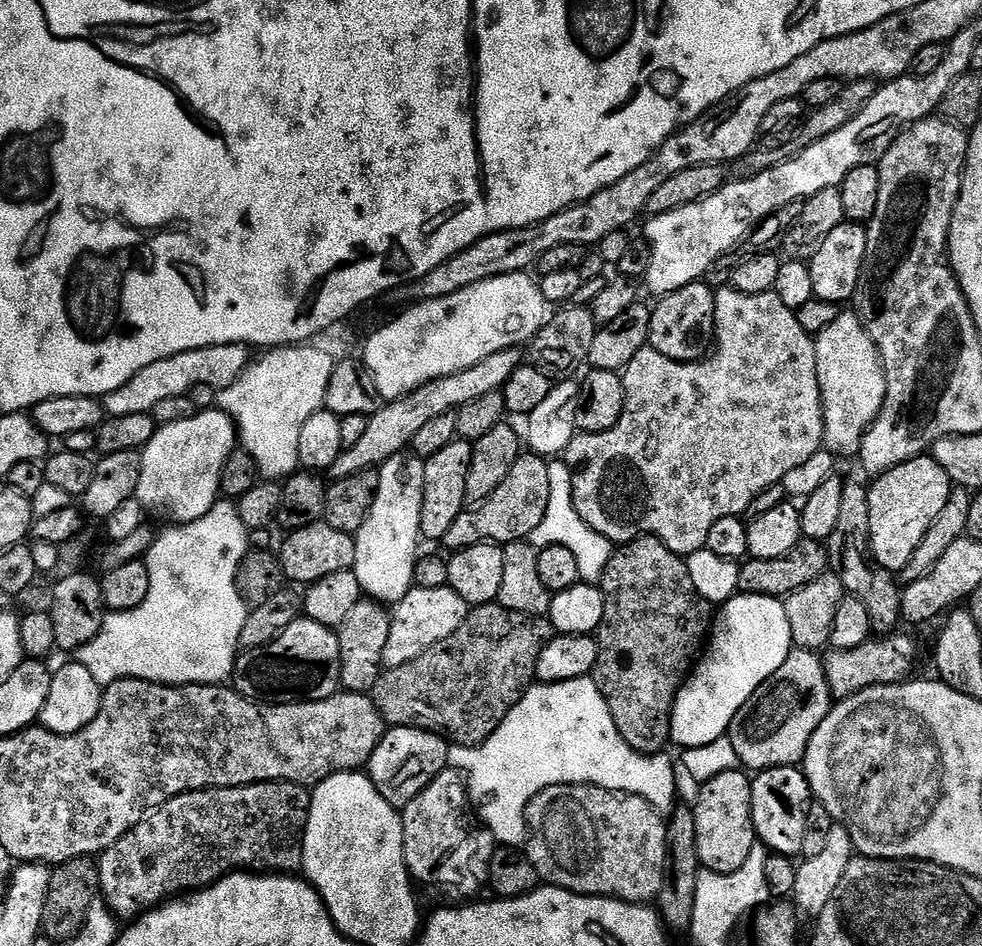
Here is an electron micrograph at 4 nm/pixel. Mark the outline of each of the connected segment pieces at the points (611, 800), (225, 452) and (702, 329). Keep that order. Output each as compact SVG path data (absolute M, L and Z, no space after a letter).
M559 784L542 790L531 802L524 812L524 818L528 822L528 839L526 841L526 855L528 860L538 870L541 881L545 885L554 888L565 888L576 892L580 896L610 896L618 900L625 900L631 904L651 905L657 899L662 890L664 871L666 870L666 834L668 825L665 817L657 812L654 805L644 801L642 797L634 796L626 792L612 792L609 789L599 788L596 784Z
M200 410L194 418L186 418L186 422L159 425L150 438L150 442L140 452L142 474L138 478L138 490L134 499L144 507L145 513L161 516L173 525L189 524L202 518L218 502L221 495L220 479L222 470L230 458L230 454L237 451L238 433L236 423L226 412L219 410Z
M704 282L679 288L652 308L648 343L671 360L699 360L707 357L716 331L716 292Z

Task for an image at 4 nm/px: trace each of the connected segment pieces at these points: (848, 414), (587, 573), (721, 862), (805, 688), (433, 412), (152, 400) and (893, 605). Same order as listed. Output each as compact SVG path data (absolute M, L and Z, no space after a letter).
M842 314L826 330L822 330L815 337L816 357L818 358L818 386L820 400L824 404L824 442L827 451L843 458L859 453L860 442L864 439L868 427L876 420L884 405L886 396L886 378L884 368L880 364L880 351L876 343L870 338L860 317L855 314Z
M556 458L549 463L550 470L550 506L546 506L546 518L542 518L542 526L534 530L530 538L533 548L539 550L557 544L566 546L566 550L572 551L574 559L578 561L578 574L581 581L586 584L599 585L600 575L606 570L614 551L612 541L598 534L578 514L572 497L572 469L563 459Z
M744 770L723 772L699 785L694 801L698 858L705 869L722 875L738 870L758 843L752 817L752 780Z
M796 648L786 662L746 698L742 710L734 714L726 739L734 746L734 754L738 754L745 769L791 768L803 761L814 730L818 730L833 703L823 659L815 651Z
M519 347L498 350L498 354L490 354L490 358L482 358L482 362L458 374L431 380L422 387L415 388L410 394L381 403L380 409L368 417L368 425L361 440L338 454L336 461L326 469L327 475L332 480L341 480L359 472L379 469L380 465L394 458L394 454L405 451L411 445L414 434L418 434L418 429L426 426L426 422L466 406L466 402L474 402L474 398L501 391L504 384L510 382L510 374L514 374L514 370L521 366L520 352Z
M219 344L162 358L162 362L154 362L154 366L138 370L138 374L134 374L134 378L130 378L126 386L118 386L118 390L103 397L105 413L108 416L151 413L154 406L158 406L158 402L163 402L165 398L189 395L194 386L210 386L217 390L228 388L240 379L240 375L248 367L250 363L248 352L250 348L246 344Z
M845 483L838 526L834 526L834 534L830 534L826 547L828 563L842 582L845 593L850 596L857 596L866 605L866 611L870 613L870 626L873 633L895 633L899 629L896 627L902 624L900 615L902 588L897 577L893 573L887 572L872 556L870 502L868 501L868 488L865 485Z

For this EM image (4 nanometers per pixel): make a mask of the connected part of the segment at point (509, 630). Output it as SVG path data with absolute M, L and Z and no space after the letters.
M499 602L481 604L473 607L471 611L469 611L468 616L462 622L462 626L458 626L458 630L454 630L454 634L450 634L450 638L446 638L442 642L430 646L425 652L418 654L418 658L414 658L402 666L381 671L378 682L371 690L371 698L378 706L380 717L384 720L385 725L395 726L397 728L421 728L427 732L433 732L434 734L444 737L445 740L456 746L479 746L491 738L494 730L498 730L498 726L510 714L510 710L522 699L525 692L532 687L536 680L538 654L542 654L542 650L552 640L553 635L554 629L552 621L549 620L547 616L518 614L518 610L506 610Z

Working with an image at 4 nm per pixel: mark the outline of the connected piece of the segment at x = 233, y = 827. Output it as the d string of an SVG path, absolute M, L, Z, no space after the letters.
M285 780L247 784L241 788L207 788L176 796L160 808L153 808L138 826L118 838L114 846L99 853L99 895L113 916L132 922L173 898L199 892L233 872L299 873L304 867L304 831L311 805L312 793L305 785Z

